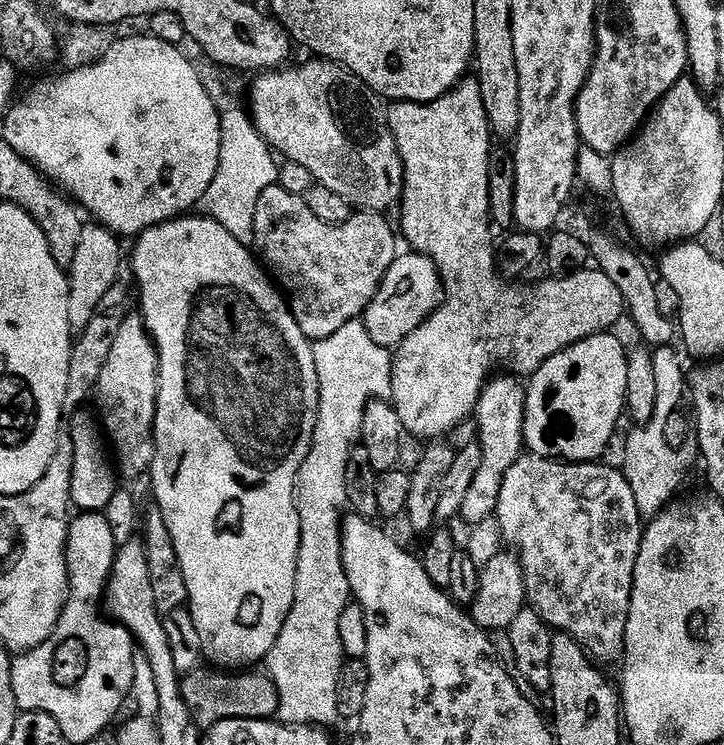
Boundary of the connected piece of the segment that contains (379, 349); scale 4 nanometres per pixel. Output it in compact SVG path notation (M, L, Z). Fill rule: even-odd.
M363 319L346 322L330 338L315 341L312 353L318 370L320 401L312 445L296 479L300 549L294 606L282 626L282 634L278 634L278 642L270 650L266 672L278 690L280 705L276 716L280 723L332 726L338 720L338 674L346 659L342 638L338 638L338 618L342 618L342 610L353 599L342 566L340 537L342 513L348 502L346 466L360 440L366 406L374 398L391 397L393 353L370 338Z

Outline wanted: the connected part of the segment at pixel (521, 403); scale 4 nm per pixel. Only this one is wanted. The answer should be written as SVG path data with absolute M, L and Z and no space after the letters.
M497 375L489 379L480 392L480 400L476 404L474 421L476 420L477 426L480 427L478 441L482 450L482 466L479 467L478 474L475 475L474 482L467 491L459 512L459 519L465 520L468 526L493 518L498 506L498 494L502 494L502 478L506 478L506 470L514 466L514 462L520 459L526 448L524 415L528 393L525 385L515 375L507 375Z

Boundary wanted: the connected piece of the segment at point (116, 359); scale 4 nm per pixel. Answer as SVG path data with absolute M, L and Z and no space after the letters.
M129 314L114 338L114 350L102 366L102 374L96 383L94 404L100 407L98 419L106 433L107 443L114 454L114 464L119 475L131 482L149 475L154 462L154 418L158 398L158 378L160 359L156 344L146 330L144 318L139 314Z

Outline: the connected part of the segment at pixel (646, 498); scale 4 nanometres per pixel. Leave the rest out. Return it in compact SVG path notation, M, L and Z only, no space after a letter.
M663 346L655 349L652 355L654 362L654 378L657 384L657 401L654 406L654 414L650 422L633 427L632 432L626 438L624 446L624 464L622 471L624 477L630 482L630 488L634 491L634 500L638 505L641 517L646 520L655 519L656 515L671 503L675 497L674 492L683 484L690 468L699 461L699 440L695 435L690 435L686 444L679 449L669 446L664 437L664 426L670 414L679 411L682 398L688 392L688 376L682 366L682 362L674 350L675 347Z

